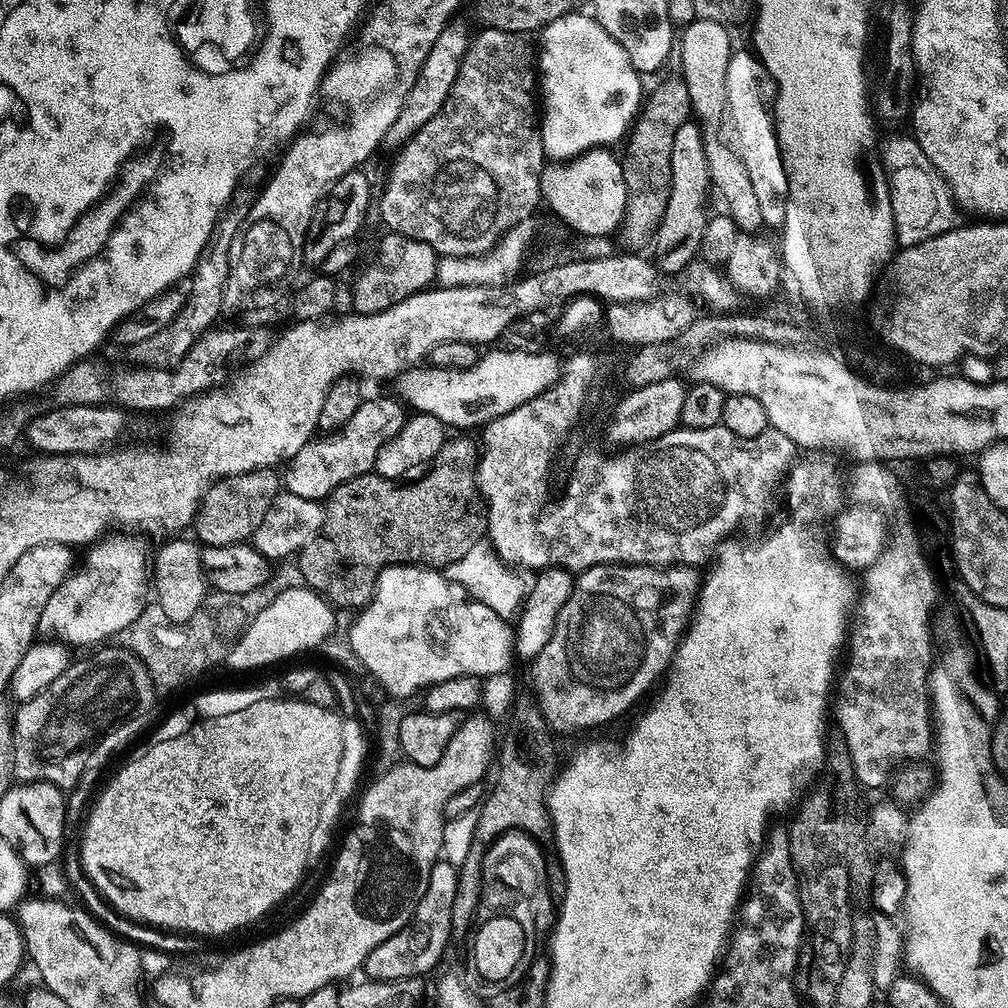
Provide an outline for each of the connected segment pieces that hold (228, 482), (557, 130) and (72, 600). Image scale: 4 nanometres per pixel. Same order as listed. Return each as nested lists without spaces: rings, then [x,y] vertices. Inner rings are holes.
[[[259,468],[237,476],[223,476],[221,480],[214,481],[205,490],[200,507],[196,510],[195,539],[204,546],[226,546],[251,541],[254,530],[258,530],[258,522],[262,522],[272,505],[277,503],[279,496],[276,495],[279,492],[282,492],[282,480],[276,468]]]
[[[576,10],[547,24],[538,39],[538,88],[542,93],[539,122],[545,157],[552,162],[570,160],[591,148],[612,146],[615,140],[623,141],[642,105],[642,76],[630,62],[626,50],[622,50],[622,46],[618,46],[618,42],[614,42],[591,15],[579,16]]]
[[[105,534],[95,541],[87,549],[84,561],[79,561],[78,567],[69,572],[58,590],[50,594],[50,602],[40,615],[39,631],[44,634],[51,634],[55,639],[69,645],[92,644],[91,646],[100,646],[111,636],[119,637],[127,632],[136,619],[143,614],[146,607],[146,601],[150,596],[150,556],[144,553],[144,548],[140,545],[140,540],[136,536],[112,536]]]

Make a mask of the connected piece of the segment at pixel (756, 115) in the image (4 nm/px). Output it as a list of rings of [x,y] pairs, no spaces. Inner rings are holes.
[[[733,51],[730,66],[726,66],[727,119],[730,128],[736,131],[734,147],[746,162],[750,182],[758,197],[764,228],[783,229],[786,222],[786,202],[788,201],[788,175],[784,169],[784,154],[776,137],[776,122],[770,105],[776,99],[776,81],[766,70],[759,56],[751,51]]]

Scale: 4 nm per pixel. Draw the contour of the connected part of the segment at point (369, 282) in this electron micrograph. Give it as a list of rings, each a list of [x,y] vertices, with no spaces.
[[[388,232],[376,248],[372,265],[360,276],[360,289],[352,296],[352,304],[361,316],[385,312],[415,292],[423,292],[436,280],[438,254],[426,242],[418,242],[397,232]]]

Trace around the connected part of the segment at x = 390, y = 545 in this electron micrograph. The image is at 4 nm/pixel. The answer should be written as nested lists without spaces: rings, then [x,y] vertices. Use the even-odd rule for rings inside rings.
[[[466,438],[449,439],[442,450],[448,450],[448,460],[452,462],[442,462],[446,458],[438,453],[431,467],[420,474],[425,476],[417,475],[413,484],[387,480],[375,474],[342,482],[342,486],[328,495],[328,518],[322,538],[312,540],[298,553],[300,576],[304,579],[301,581],[337,609],[359,610],[372,601],[380,571],[392,564],[419,564],[444,570],[449,564],[458,562],[466,550],[485,539],[488,531],[488,520],[450,518],[456,512],[456,502],[450,502],[454,500],[452,488],[456,492],[460,490],[454,480],[454,469],[458,464],[460,470],[462,448],[466,448]],[[410,510],[416,512],[412,516],[414,520],[408,520]],[[444,512],[448,518],[440,518]]]

